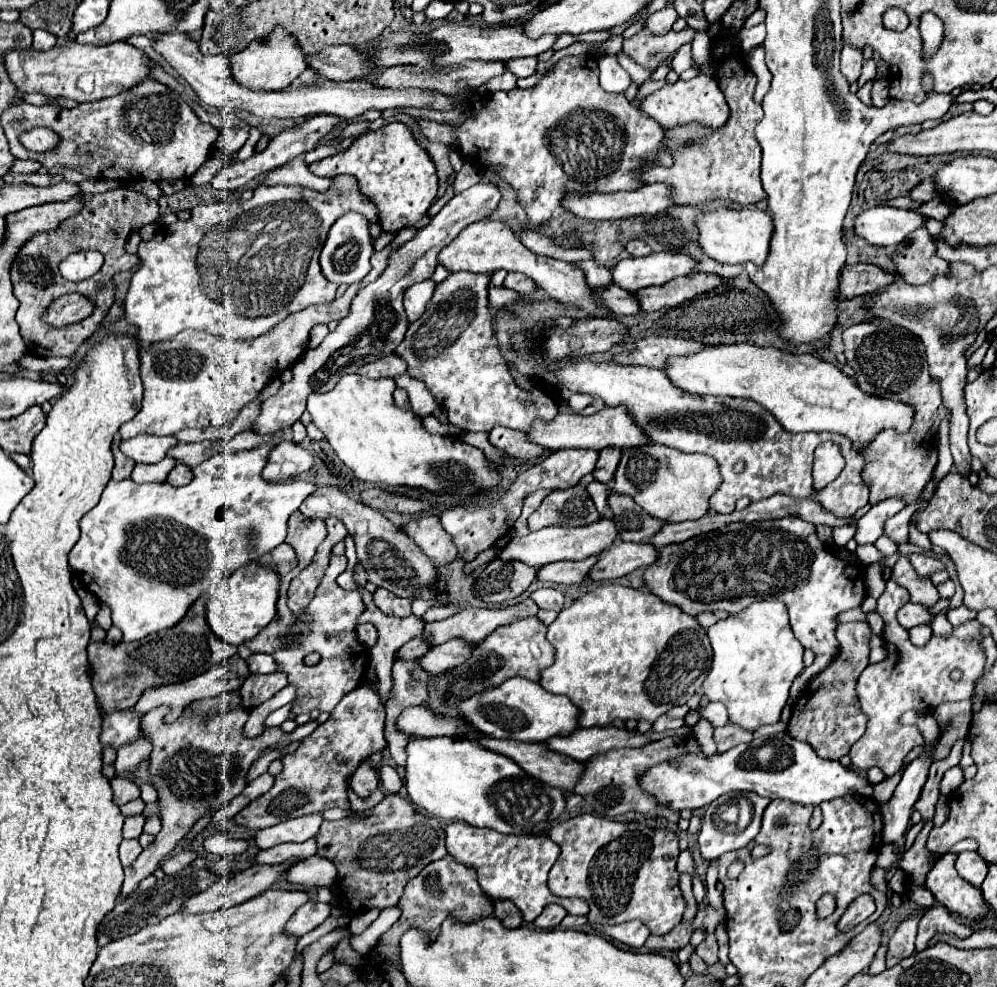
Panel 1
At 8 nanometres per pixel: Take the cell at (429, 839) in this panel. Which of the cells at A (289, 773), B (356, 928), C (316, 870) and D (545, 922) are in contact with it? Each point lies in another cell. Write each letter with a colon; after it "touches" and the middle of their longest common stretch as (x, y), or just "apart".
A: touches (360, 818)
B: touches (367, 909)
C: touches (332, 863)
D: apart

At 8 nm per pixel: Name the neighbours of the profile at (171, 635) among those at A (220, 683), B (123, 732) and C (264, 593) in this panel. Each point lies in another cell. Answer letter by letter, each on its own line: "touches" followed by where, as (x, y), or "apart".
A: touches (177, 682)
B: touches (118, 710)
C: touches (218, 637)

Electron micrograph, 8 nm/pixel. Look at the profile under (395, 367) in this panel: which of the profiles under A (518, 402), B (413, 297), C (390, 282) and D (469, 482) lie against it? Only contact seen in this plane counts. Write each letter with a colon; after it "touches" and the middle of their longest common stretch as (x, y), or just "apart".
A: touches (403, 360)
B: apart
C: touches (374, 360)
D: touches (371, 377)

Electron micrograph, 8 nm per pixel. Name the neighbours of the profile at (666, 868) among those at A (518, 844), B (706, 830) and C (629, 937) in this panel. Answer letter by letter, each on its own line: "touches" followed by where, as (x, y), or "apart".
A: touches (550, 870)
B: apart
C: touches (628, 921)

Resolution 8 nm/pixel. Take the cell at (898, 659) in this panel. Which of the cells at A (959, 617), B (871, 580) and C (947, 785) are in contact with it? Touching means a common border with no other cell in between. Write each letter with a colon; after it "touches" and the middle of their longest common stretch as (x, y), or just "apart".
A: touches (964, 622)
B: touches (883, 591)
C: apart

